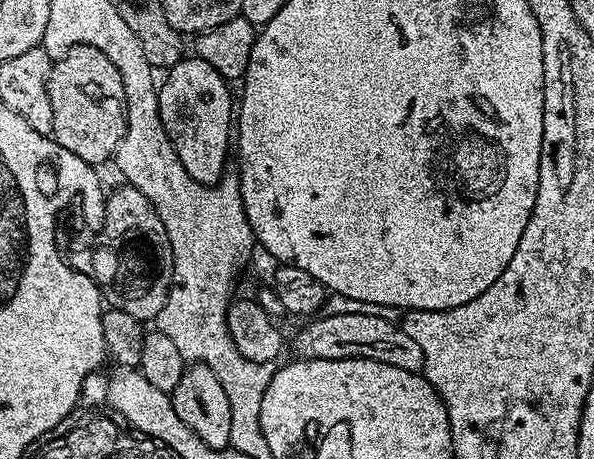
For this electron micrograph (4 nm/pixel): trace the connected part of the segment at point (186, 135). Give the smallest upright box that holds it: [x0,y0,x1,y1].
[158,55,234,171]

